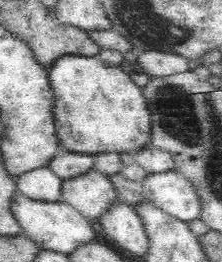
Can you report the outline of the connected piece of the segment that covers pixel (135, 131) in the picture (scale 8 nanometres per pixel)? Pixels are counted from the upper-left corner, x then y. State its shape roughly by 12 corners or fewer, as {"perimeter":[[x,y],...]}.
{"perimeter":[[98,56],[49,72],[65,152],[151,146],[142,87]]}

